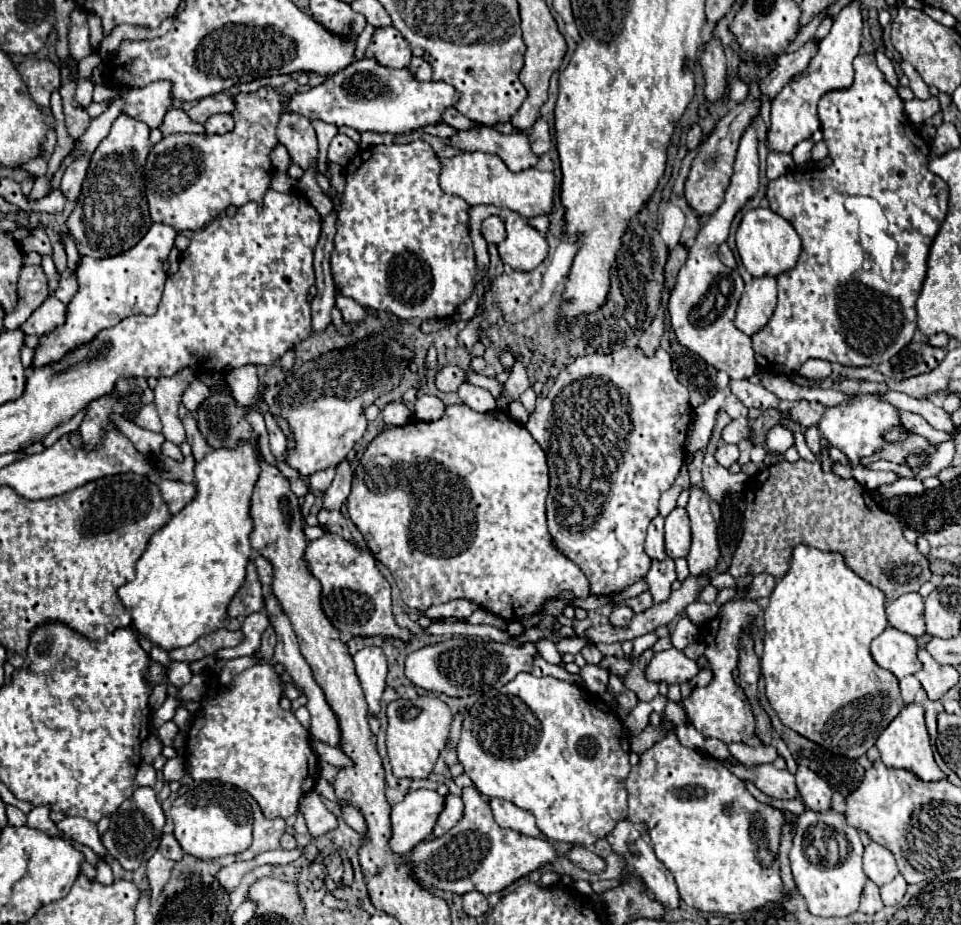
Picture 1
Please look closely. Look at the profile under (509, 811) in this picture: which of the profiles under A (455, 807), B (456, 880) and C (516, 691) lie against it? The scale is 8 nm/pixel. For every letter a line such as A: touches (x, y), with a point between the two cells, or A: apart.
A: apart
B: touches (508, 827)
C: touches (520, 808)

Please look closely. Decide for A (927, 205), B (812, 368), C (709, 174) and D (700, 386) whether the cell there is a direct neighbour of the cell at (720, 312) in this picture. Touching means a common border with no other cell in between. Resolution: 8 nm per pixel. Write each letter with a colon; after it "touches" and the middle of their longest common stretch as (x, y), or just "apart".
A: touches (753, 352)
B: apart
C: touches (733, 170)
D: touches (691, 350)

